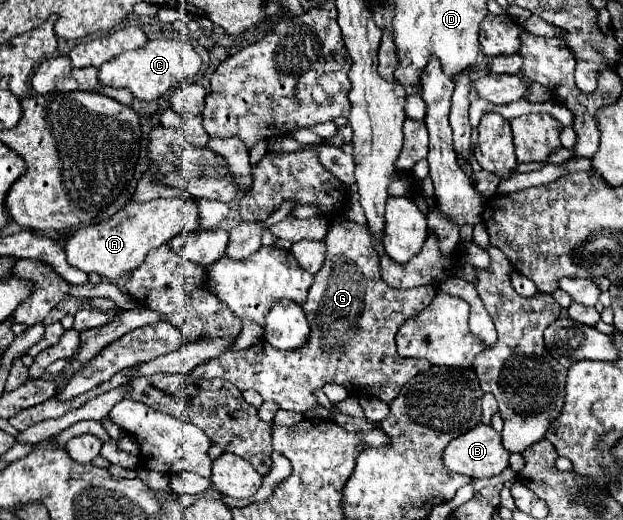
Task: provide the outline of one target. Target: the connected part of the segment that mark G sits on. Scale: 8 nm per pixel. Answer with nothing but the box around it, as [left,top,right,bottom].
[192,221,436,413]

